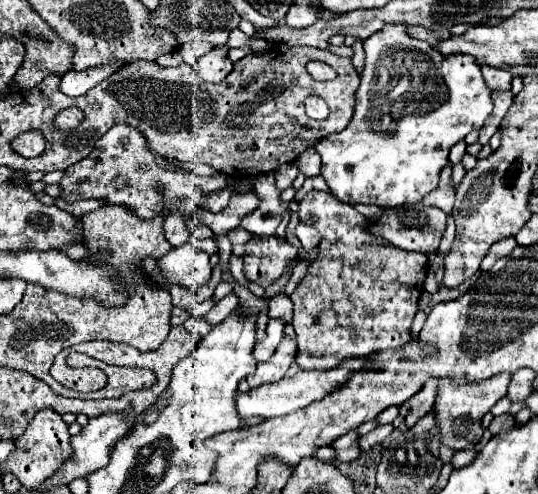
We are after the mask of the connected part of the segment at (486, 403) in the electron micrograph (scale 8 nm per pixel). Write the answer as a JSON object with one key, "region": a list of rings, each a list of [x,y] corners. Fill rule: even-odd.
{"region":[[[503,372],[499,376],[491,376],[481,382],[465,382],[457,384],[455,380],[443,378],[439,380],[439,394],[435,400],[435,416],[439,416],[439,426],[443,428],[443,444],[451,446],[453,450],[469,448],[473,442],[479,442],[483,438],[483,416],[495,406],[499,398],[507,394],[511,374]]]}

